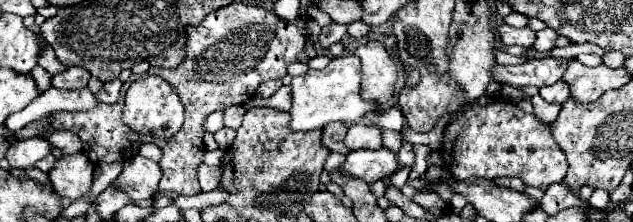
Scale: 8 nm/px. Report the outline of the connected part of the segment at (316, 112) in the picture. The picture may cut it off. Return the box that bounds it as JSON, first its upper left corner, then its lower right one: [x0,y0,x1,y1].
[289,54,375,130]

